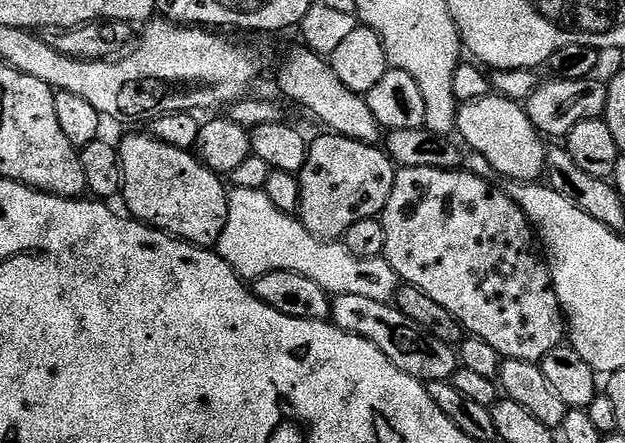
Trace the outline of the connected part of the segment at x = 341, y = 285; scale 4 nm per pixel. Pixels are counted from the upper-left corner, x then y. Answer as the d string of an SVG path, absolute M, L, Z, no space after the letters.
M235 189L229 194L226 225L215 250L245 281L255 281L275 271L302 273L302 277L318 281L333 297L355 293L357 297L370 297L370 301L383 303L392 303L402 286L400 274L387 259L356 259L343 242L317 239L299 218L278 209L268 195L254 189Z

